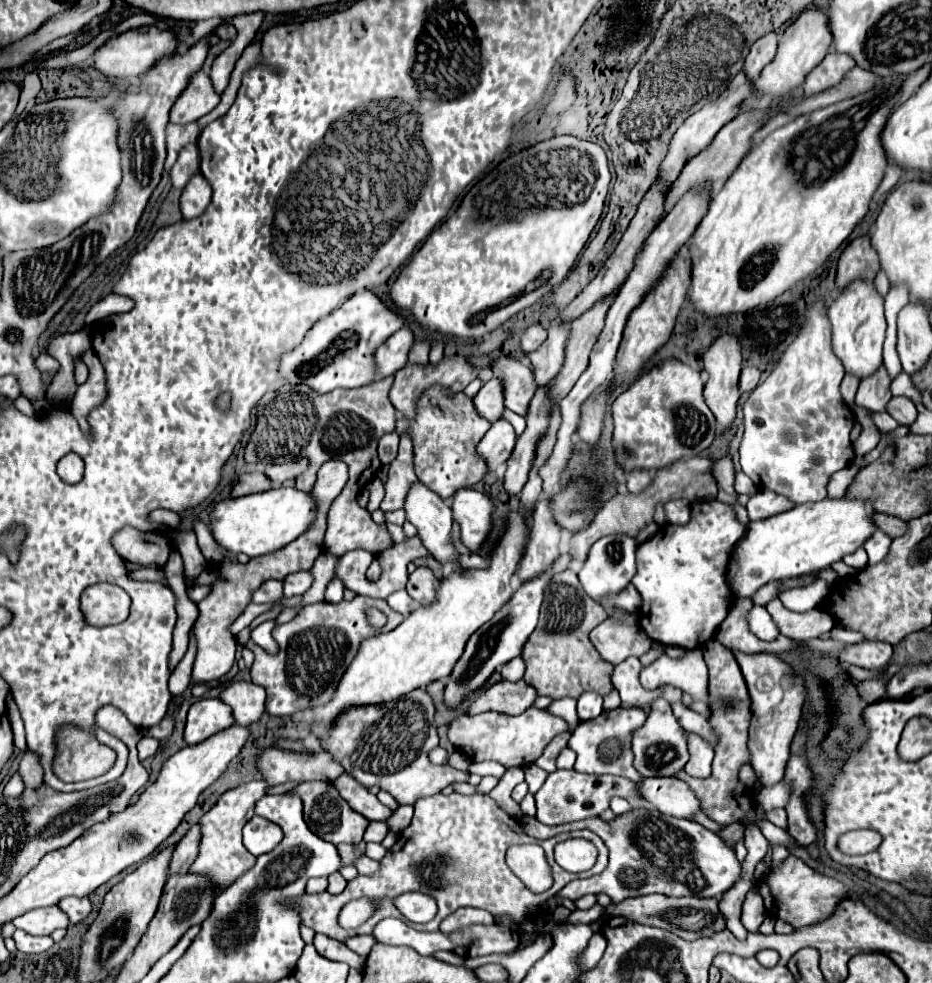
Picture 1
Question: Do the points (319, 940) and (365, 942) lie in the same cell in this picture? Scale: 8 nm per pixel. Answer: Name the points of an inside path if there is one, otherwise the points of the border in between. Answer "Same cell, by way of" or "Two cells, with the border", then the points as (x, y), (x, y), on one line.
Two cells, with the border (346, 943), (354, 952), (356, 952), (356, 954), (359, 954), (363, 957), (367, 957)

